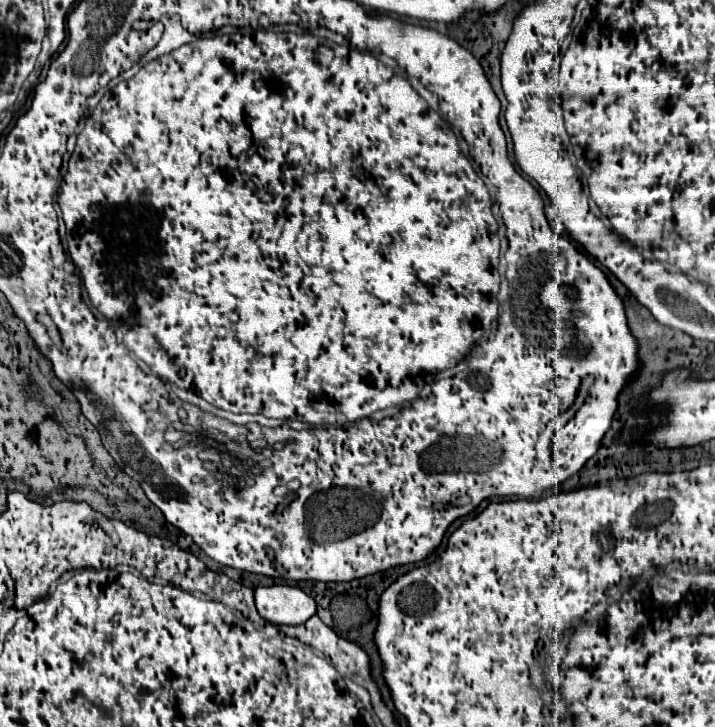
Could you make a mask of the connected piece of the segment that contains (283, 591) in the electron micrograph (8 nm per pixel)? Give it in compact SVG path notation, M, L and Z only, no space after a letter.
M271 585L255 589L259 615L275 625L301 625L315 615L315 601L293 585Z

